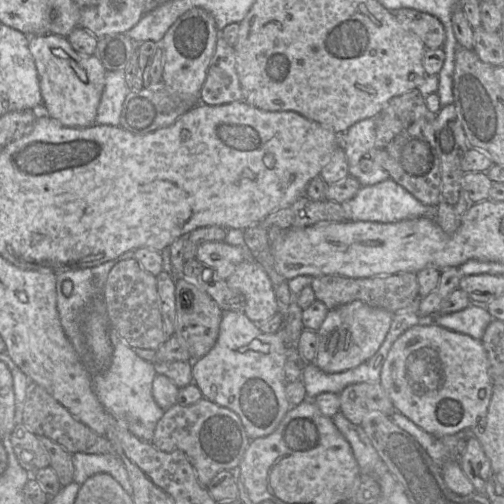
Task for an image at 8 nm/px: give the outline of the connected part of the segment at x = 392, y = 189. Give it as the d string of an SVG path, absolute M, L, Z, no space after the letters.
M391 178L375 185L362 186L353 198L341 203L341 206L345 212L345 221L395 223L421 217L435 220L438 213L438 206L424 205Z

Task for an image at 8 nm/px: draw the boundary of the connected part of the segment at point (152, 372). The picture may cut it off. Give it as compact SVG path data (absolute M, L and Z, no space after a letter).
M111 325L109 338L113 347L112 362L107 371L92 375L93 390L103 408L121 427L126 427L140 440L151 442L155 427L165 412L152 395L153 380L157 374L154 364L139 357Z

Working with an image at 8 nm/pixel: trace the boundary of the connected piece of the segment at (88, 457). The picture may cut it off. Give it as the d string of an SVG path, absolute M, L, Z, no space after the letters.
M77 452L72 454L72 459L74 465L74 482L81 485L94 474L107 473L132 497L133 489L127 470L117 454L86 454Z

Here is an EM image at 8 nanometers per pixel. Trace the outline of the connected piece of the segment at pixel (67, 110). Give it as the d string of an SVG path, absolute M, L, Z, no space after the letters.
M55 34L31 36L29 49L39 75L44 114L69 128L97 125L97 110L107 72L101 61L94 55L78 53L66 37Z

